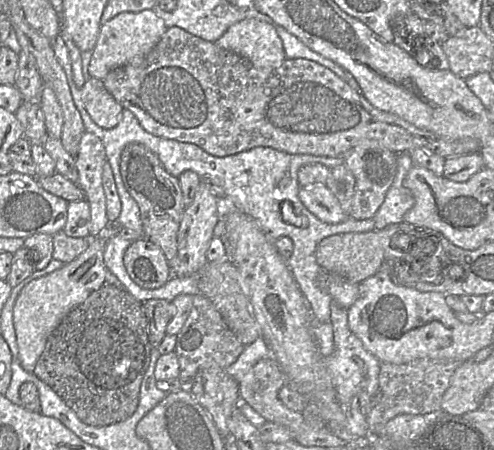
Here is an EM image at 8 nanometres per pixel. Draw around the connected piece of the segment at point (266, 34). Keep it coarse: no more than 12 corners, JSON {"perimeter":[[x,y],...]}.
{"perimeter":[[233,24],[215,43],[258,69],[286,59],[274,26]]}

